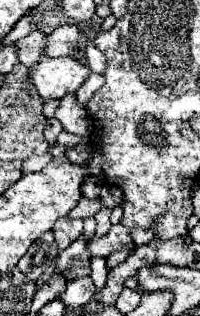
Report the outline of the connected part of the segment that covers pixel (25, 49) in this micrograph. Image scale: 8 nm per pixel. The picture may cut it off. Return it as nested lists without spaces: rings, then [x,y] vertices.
[[[39,29],[31,31],[27,37],[19,39],[17,41],[17,49],[19,49],[19,61],[27,67],[27,69],[33,69],[41,55],[43,55],[43,49],[45,49],[45,33],[41,33]]]

